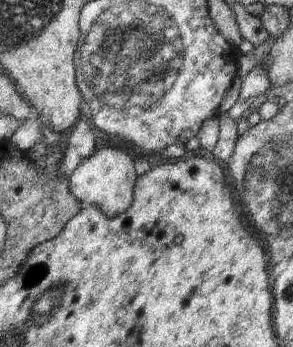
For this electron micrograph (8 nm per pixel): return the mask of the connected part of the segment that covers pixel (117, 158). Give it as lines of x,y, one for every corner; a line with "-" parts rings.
101,147
101,149
96,149
95,153
83,161
68,177
69,191
84,206
95,205
107,217
115,217
115,215
125,213
131,207
136,178
131,155
117,147

